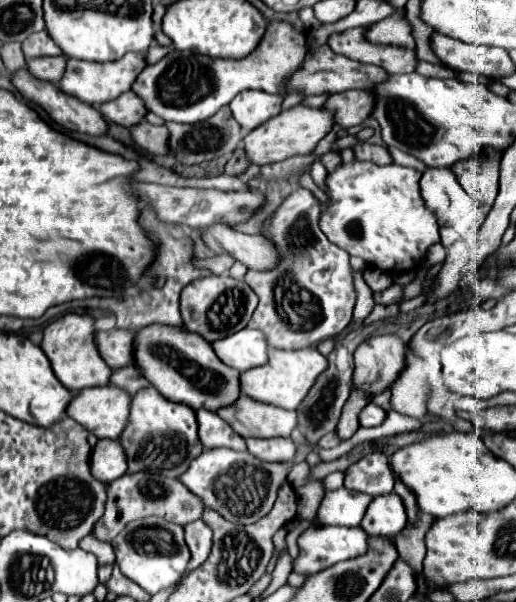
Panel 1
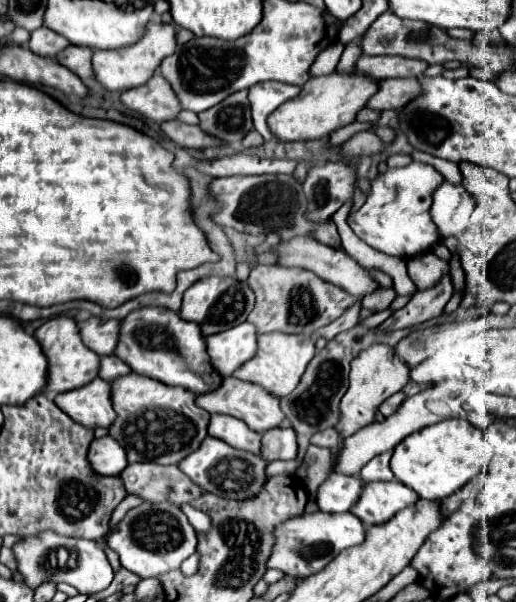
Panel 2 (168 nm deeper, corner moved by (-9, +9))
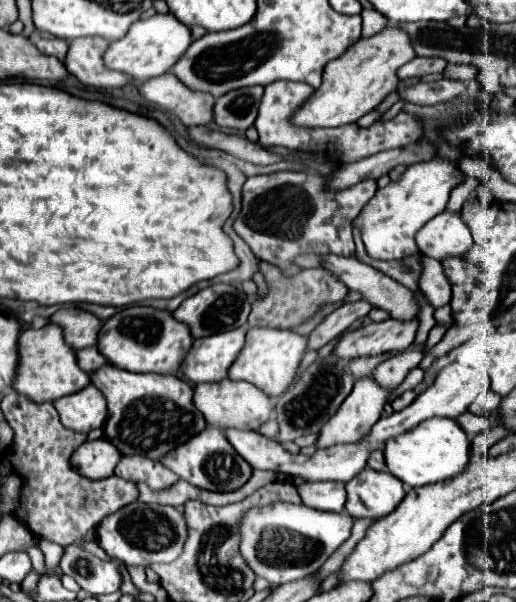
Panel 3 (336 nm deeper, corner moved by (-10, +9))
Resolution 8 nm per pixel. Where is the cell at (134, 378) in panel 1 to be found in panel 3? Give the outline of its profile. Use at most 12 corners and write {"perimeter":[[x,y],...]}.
{"perimeter":[[98,347],[80,349],[78,363],[94,373],[108,365]]}

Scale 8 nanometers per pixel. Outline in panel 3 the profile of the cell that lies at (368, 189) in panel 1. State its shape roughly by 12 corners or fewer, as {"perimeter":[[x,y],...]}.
{"perimeter":[[446,159],[410,165],[354,221],[368,255],[418,253],[416,231],[464,175]]}

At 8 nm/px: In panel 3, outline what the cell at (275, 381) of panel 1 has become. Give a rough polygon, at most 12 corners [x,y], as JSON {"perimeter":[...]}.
{"perimeter":[[252,327],[228,371],[280,397],[308,337]]}

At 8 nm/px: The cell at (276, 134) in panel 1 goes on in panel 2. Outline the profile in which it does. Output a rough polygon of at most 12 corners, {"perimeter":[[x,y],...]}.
{"perimeter":[[369,75],[311,77],[269,115],[279,141],[329,137],[379,89]]}

